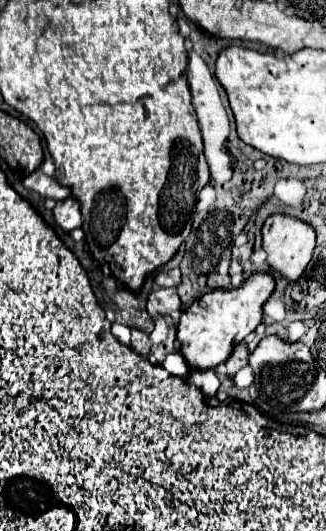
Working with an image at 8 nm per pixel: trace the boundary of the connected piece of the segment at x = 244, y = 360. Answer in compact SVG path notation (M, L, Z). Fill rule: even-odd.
M244 341L234 347L232 355L230 355L228 361L226 361L226 367L228 367L228 375L230 375L230 377L234 377L242 367L248 365L248 355L250 355L250 353L248 353L248 347L246 347Z

